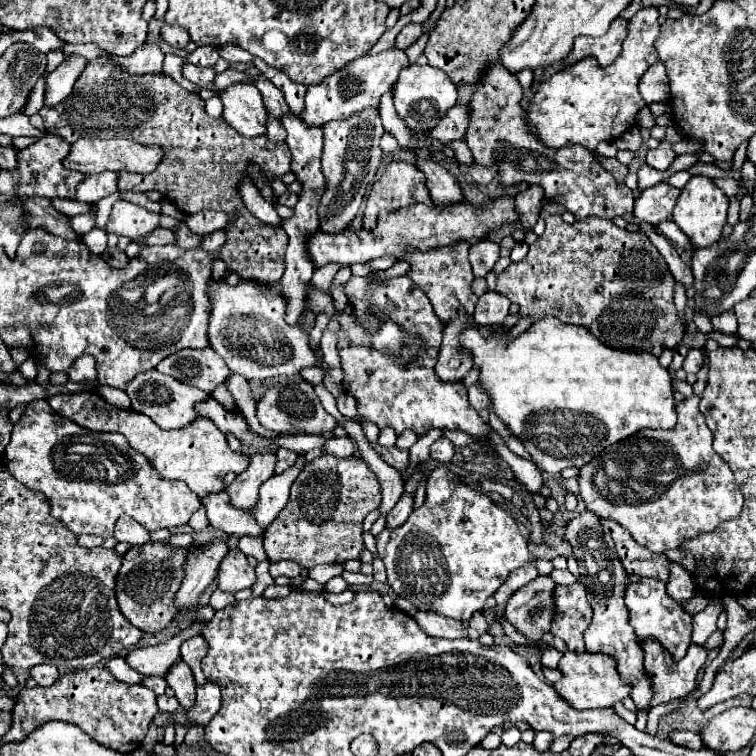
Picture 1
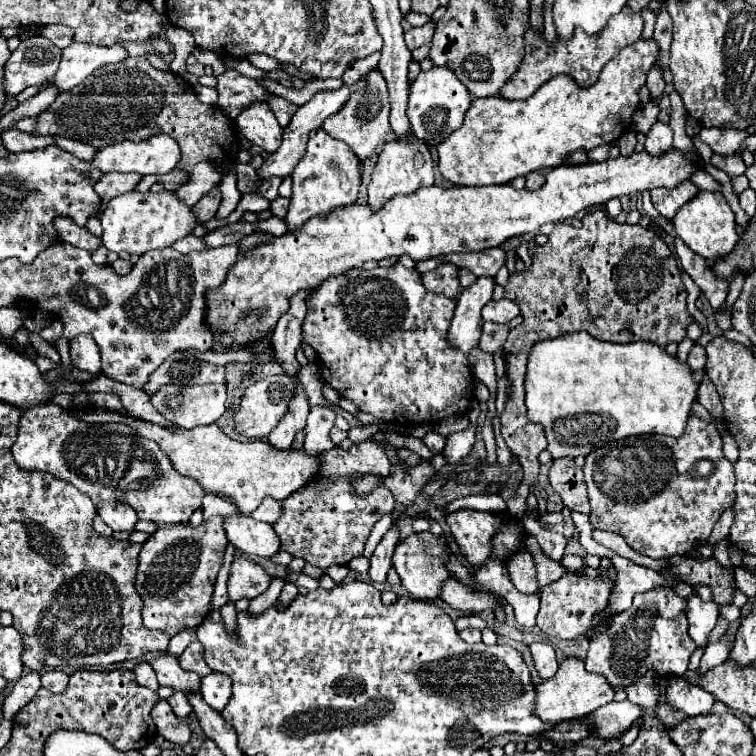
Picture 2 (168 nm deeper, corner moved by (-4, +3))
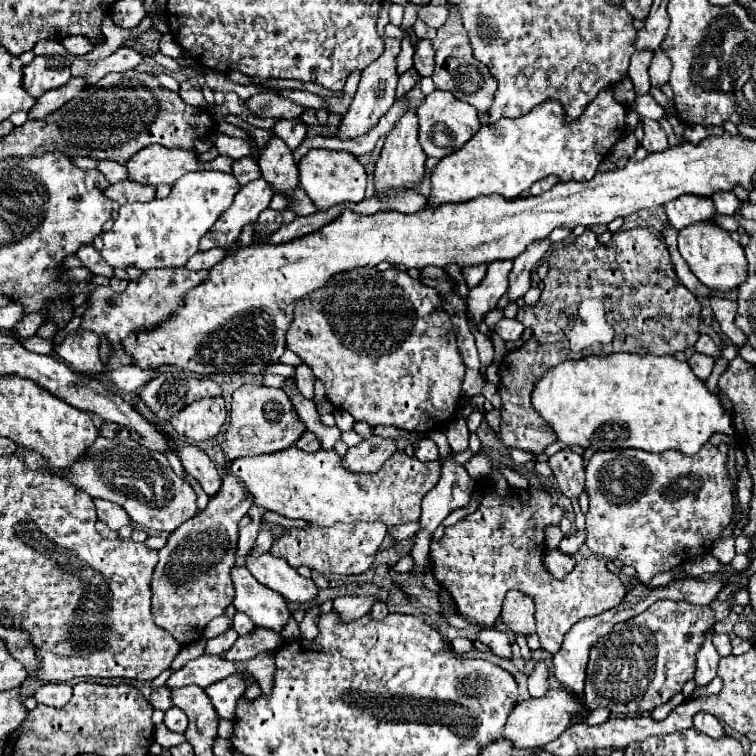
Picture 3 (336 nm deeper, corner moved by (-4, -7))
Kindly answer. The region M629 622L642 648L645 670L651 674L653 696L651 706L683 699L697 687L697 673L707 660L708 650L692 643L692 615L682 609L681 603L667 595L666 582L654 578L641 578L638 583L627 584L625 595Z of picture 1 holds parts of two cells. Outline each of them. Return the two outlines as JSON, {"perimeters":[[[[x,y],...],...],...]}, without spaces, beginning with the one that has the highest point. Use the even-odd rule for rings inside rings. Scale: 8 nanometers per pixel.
{"perimeters":[[[[641,578],[638,583],[627,584],[625,602],[628,607],[629,622],[637,638],[653,637],[676,660],[686,656],[687,647],[692,643],[690,636],[693,631],[693,618],[682,609],[681,603],[667,595],[665,581]]],[[[637,638],[637,643],[642,648],[644,659],[643,665],[645,670],[651,674],[651,690],[653,690],[653,696],[651,700],[651,706],[660,705],[673,701],[674,699],[683,699],[688,696],[697,687],[697,673],[701,667],[704,666],[707,660],[708,650],[703,645],[697,645],[691,643],[687,647],[686,656],[682,656],[681,659],[674,659],[670,652],[666,652],[666,649],[659,644],[659,641],[650,638]]]]}

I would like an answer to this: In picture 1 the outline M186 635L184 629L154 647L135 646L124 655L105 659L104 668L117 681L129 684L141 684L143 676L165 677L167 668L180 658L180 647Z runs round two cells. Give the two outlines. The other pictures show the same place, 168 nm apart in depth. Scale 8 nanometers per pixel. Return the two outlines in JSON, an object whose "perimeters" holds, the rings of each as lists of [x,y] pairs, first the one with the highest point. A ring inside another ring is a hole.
{"perimeters":[[[[186,629],[174,635],[165,643],[154,645],[154,647],[137,647],[127,650],[123,655],[127,665],[135,669],[143,676],[165,677],[167,668],[180,658],[180,647],[186,639]]],[[[123,655],[105,659],[105,661],[105,670],[107,670],[113,678],[116,678],[117,681],[123,681],[129,684],[141,684],[143,675],[137,673],[135,669],[127,665],[123,659]]]]}

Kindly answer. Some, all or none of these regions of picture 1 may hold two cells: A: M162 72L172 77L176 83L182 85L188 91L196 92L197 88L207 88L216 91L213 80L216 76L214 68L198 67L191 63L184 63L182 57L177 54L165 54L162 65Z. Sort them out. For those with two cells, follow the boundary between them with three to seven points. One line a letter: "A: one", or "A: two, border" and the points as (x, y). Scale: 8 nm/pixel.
A: two, border (184, 63), (181, 66), (181, 73), (197, 87)

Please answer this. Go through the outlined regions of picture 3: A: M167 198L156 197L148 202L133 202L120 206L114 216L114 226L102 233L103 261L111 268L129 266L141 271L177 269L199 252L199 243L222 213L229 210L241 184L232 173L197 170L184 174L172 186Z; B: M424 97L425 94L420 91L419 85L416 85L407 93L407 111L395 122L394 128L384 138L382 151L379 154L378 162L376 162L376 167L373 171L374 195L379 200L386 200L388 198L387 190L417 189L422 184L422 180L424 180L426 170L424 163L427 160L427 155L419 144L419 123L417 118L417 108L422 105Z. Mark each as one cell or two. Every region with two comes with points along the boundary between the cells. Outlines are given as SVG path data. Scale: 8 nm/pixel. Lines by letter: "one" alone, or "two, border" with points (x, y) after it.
A: one
B: one

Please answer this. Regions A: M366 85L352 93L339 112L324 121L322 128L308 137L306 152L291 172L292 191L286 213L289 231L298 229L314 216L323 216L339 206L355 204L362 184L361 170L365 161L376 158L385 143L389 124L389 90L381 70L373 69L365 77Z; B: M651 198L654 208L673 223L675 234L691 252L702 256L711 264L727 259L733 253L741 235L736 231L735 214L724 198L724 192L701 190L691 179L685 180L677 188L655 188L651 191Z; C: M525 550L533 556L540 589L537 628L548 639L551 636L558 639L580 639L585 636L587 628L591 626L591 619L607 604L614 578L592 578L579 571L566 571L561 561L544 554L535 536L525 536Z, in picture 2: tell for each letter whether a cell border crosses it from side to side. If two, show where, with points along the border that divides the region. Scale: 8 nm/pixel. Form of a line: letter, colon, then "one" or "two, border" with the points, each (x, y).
A: two, border (322, 127), (328, 134), (341, 139), (353, 151), (362, 165)
B: two, border (701, 191), (695, 198), (687, 202), (671, 218), (671, 221)
C: two, border (566, 571), (557, 579), (544, 585), (540, 590)

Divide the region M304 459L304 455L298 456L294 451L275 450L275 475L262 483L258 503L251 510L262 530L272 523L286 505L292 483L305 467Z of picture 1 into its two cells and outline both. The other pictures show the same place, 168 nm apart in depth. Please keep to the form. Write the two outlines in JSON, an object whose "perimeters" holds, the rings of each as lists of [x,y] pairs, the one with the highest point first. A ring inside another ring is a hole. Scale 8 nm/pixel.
{"perimeters":[[[[275,450],[275,475],[281,475],[284,471],[290,470],[295,465],[298,455],[290,450]]],[[[304,455],[298,456],[290,470],[284,471],[281,475],[273,475],[260,486],[258,503],[251,510],[251,514],[262,530],[272,523],[278,512],[286,505],[292,483],[305,467],[304,459]]]]}

